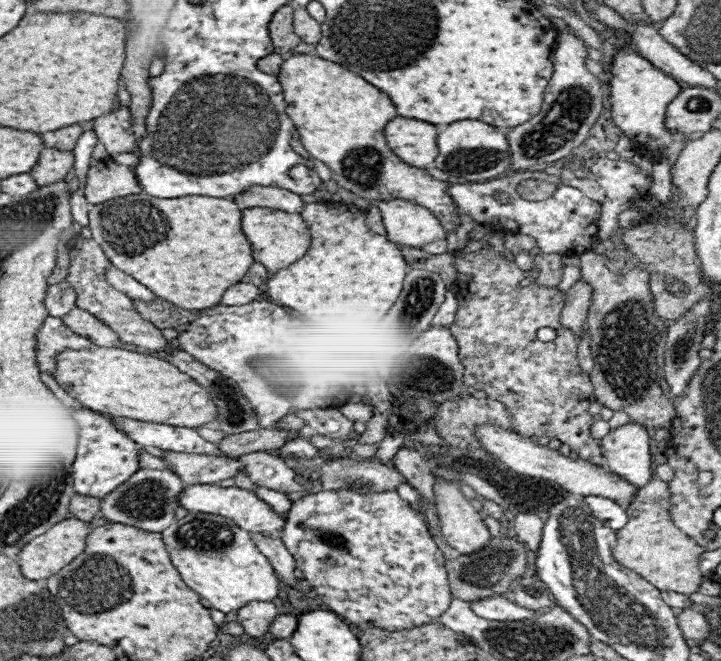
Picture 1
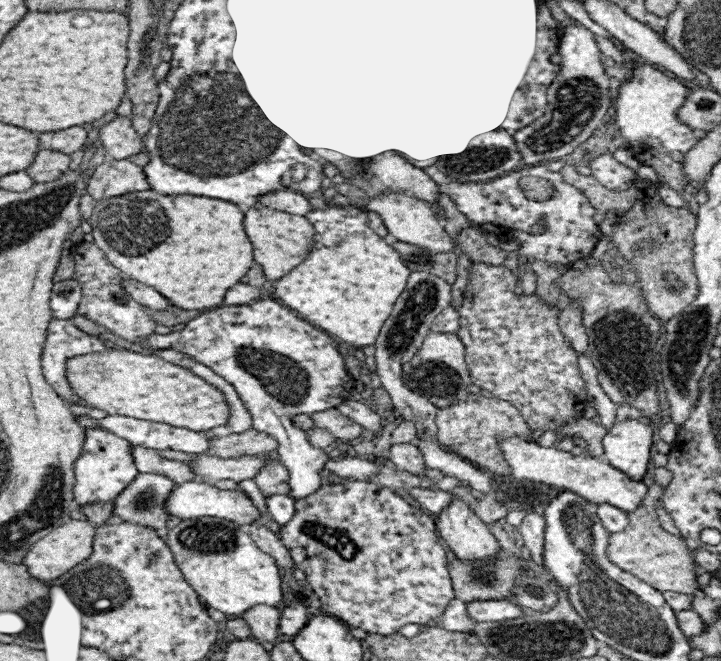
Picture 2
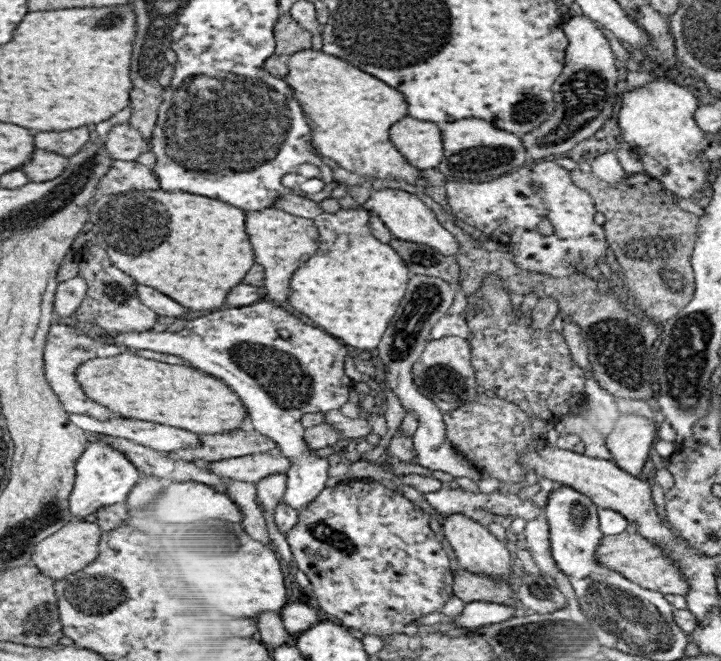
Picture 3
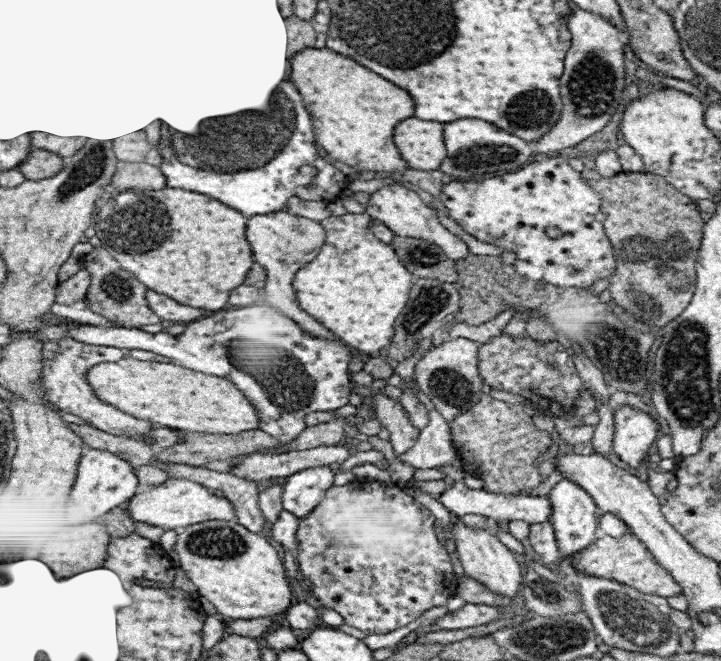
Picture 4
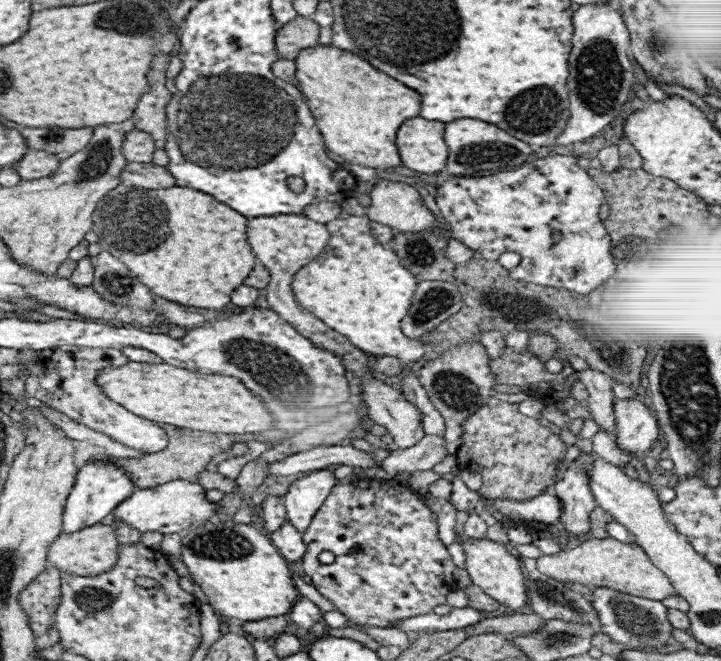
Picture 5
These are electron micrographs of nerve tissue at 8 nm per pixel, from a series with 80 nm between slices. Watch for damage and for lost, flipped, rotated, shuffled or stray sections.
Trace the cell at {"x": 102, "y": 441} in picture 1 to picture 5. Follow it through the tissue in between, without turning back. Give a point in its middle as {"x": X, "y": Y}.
{"x": 100, "y": 485}

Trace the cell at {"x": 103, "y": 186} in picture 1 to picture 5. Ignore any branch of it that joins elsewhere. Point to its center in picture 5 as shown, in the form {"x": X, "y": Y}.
{"x": 147, "y": 176}

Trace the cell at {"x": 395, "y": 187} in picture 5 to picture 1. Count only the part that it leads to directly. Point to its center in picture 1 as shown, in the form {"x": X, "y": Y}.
{"x": 408, "y": 224}

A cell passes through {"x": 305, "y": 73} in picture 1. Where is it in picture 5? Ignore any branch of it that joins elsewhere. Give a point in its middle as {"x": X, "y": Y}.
{"x": 356, "y": 110}

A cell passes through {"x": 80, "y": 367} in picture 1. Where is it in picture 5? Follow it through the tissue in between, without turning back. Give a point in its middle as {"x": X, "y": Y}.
{"x": 164, "y": 393}

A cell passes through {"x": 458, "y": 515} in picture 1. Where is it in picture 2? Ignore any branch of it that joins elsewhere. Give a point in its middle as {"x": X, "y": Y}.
{"x": 469, "y": 538}

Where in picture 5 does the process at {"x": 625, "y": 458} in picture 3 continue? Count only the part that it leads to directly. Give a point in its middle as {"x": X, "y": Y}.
{"x": 636, "y": 430}

